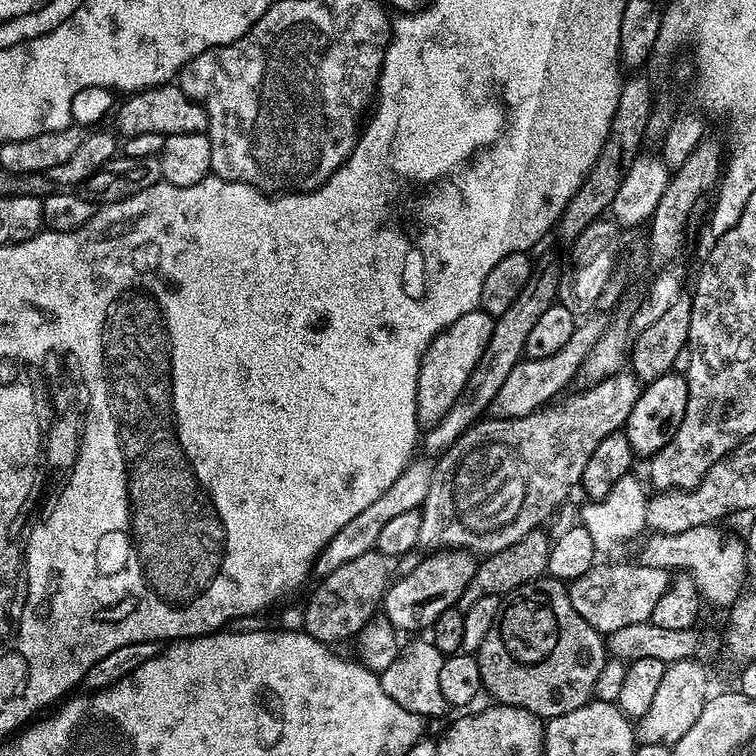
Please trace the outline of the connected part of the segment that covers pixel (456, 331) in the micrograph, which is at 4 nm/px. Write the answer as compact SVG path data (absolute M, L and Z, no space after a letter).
M477 310L470 314L462 314L458 322L449 328L443 328L430 342L426 354L420 359L418 370L418 394L416 395L416 417L421 425L431 426L446 414L446 410L454 404L454 398L462 394L462 386L466 386L466 378L478 366L478 358L482 358L482 350L486 350L486 342L490 342L492 331L496 325L487 312Z

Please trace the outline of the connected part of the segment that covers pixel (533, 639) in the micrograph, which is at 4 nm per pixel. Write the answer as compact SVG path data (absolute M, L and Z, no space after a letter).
M541 578L530 582L526 586L518 586L518 590L508 593L507 596L501 599L500 609L494 618L494 626L490 626L490 631L486 634L486 638L482 638L480 647L476 649L474 655L477 660L478 670L481 671L483 691L485 693L489 692L493 696L491 699L495 703L518 706L519 708L525 708L528 712L534 713L535 716L551 718L553 716L561 716L562 714L570 714L570 710L578 710L582 705L593 699L598 676L602 674L606 661L606 640L601 633L594 630L594 626L590 626L590 622L586 622L586 618L582 618L582 614L578 614L578 610L574 610L574 606L568 597L565 581L553 578Z

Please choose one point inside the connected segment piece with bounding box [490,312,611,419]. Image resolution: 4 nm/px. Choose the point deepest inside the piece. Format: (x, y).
(532, 383)

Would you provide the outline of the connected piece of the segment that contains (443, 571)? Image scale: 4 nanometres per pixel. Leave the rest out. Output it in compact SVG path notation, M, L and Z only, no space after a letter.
M436 550L433 551L430 556L426 557L425 560L423 558L417 559L416 565L414 566L414 570L410 570L409 572L404 572L400 574L400 577L393 579L391 583L389 583L388 587L384 592L384 598L382 603L382 616L387 623L391 624L393 628L399 630L401 633L404 632L416 632L412 634L420 634L423 630L431 629L433 622L438 618L438 614L442 614L442 610L450 610L451 608L456 607L456 603L458 602L458 598L462 598L462 590L466 590L466 586L470 584L470 578L474 578L474 574L476 573L476 565L478 563L477 557L472 555L469 551L466 550Z

